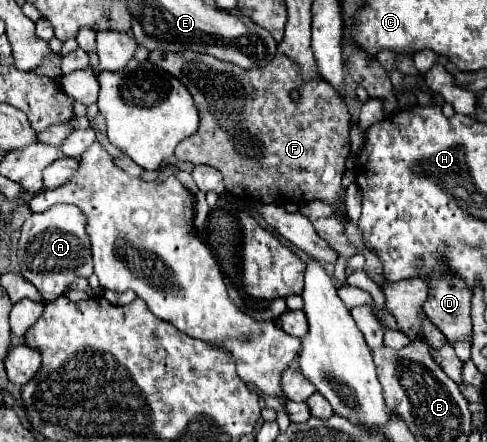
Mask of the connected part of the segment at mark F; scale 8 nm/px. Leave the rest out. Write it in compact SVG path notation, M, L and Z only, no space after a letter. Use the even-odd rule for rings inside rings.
M192 50L184 52L150 52L150 60L160 66L162 70L170 72L182 84L192 92L194 104L200 112L200 128L194 136L180 142L176 148L176 158L186 160L192 164L208 164L222 172L226 190L240 198L250 198L266 204L304 204L312 200L322 200L330 204L336 212L336 216L344 224L346 238L356 246L358 254L366 258L366 272L372 280L378 280L382 276L382 262L380 258L366 248L364 238L360 234L360 228L356 222L350 220L346 214L346 204L340 204L340 198L346 196L346 190L342 188L342 176L346 170L346 160L350 154L350 142L348 142L348 128L350 128L350 114L342 98L334 92L334 88L324 80L306 80L298 78L298 64L284 54L276 54L274 60L266 68L254 68L254 70L242 70L236 64L222 62L210 54L200 54ZM298 90L302 100L292 102L290 92Z

